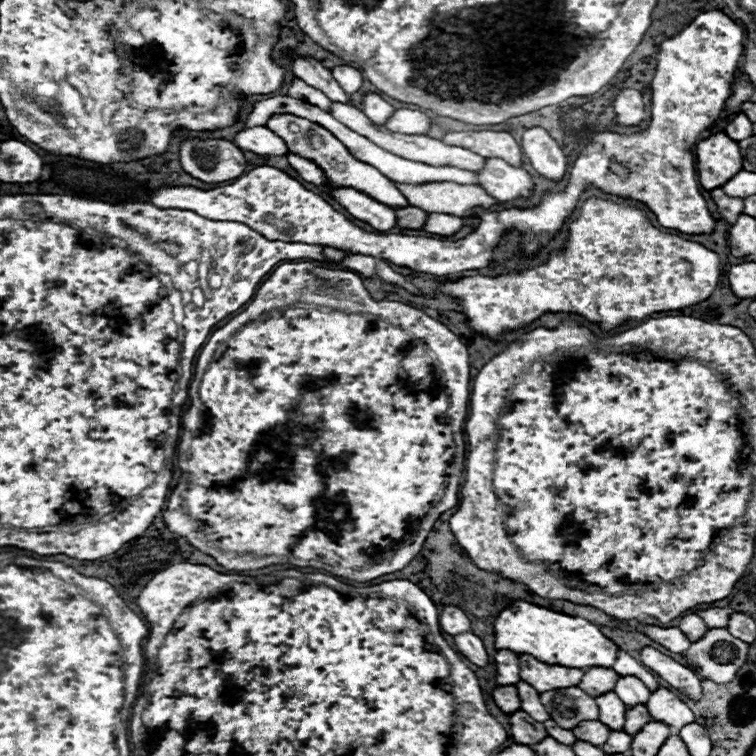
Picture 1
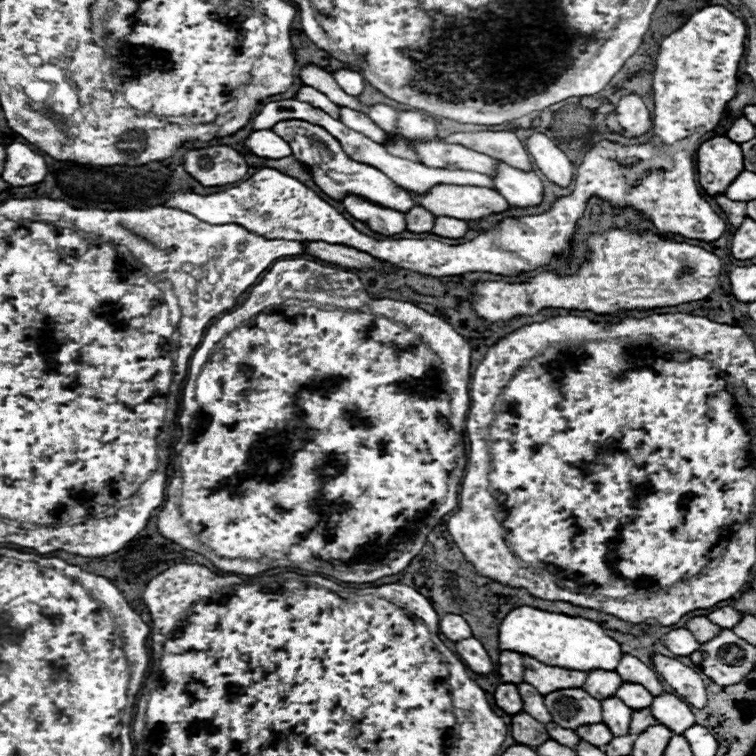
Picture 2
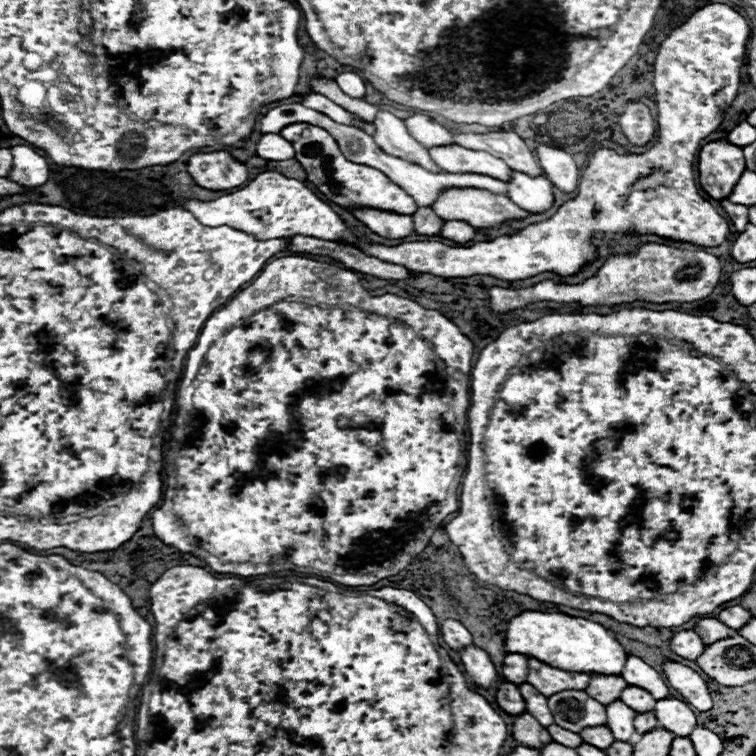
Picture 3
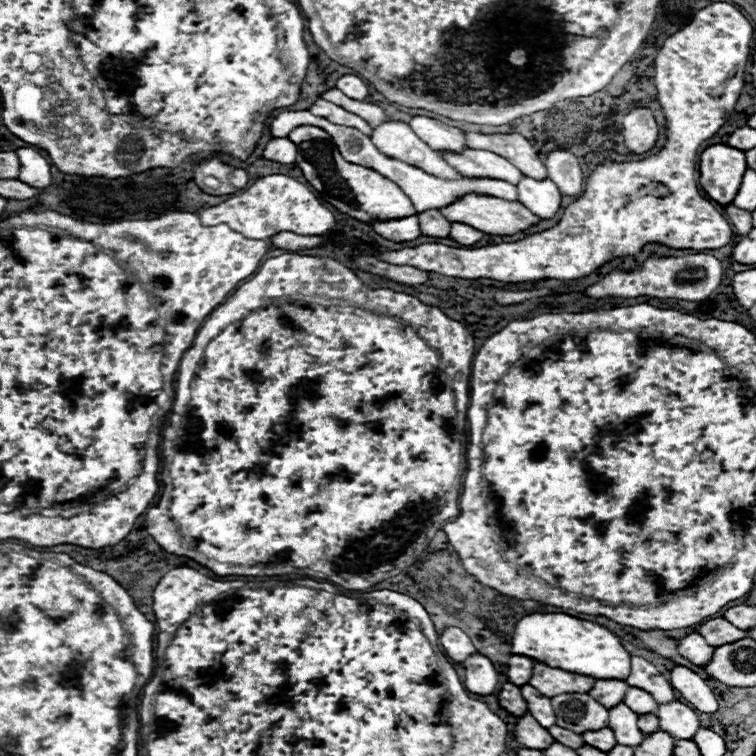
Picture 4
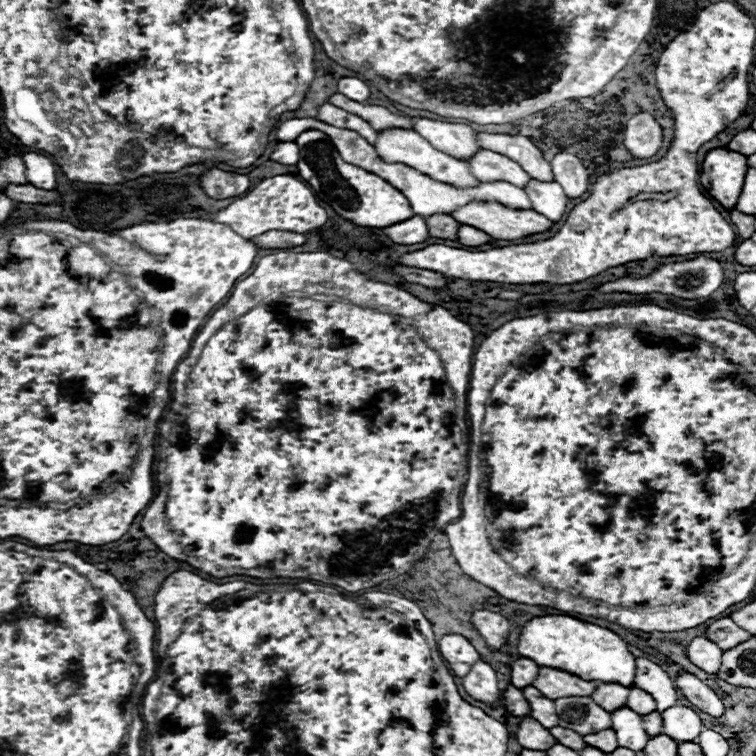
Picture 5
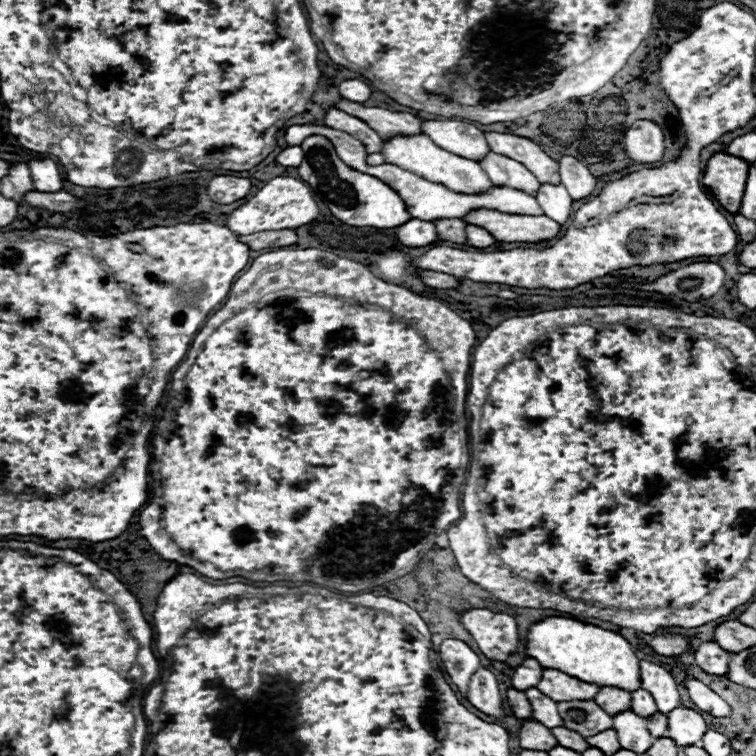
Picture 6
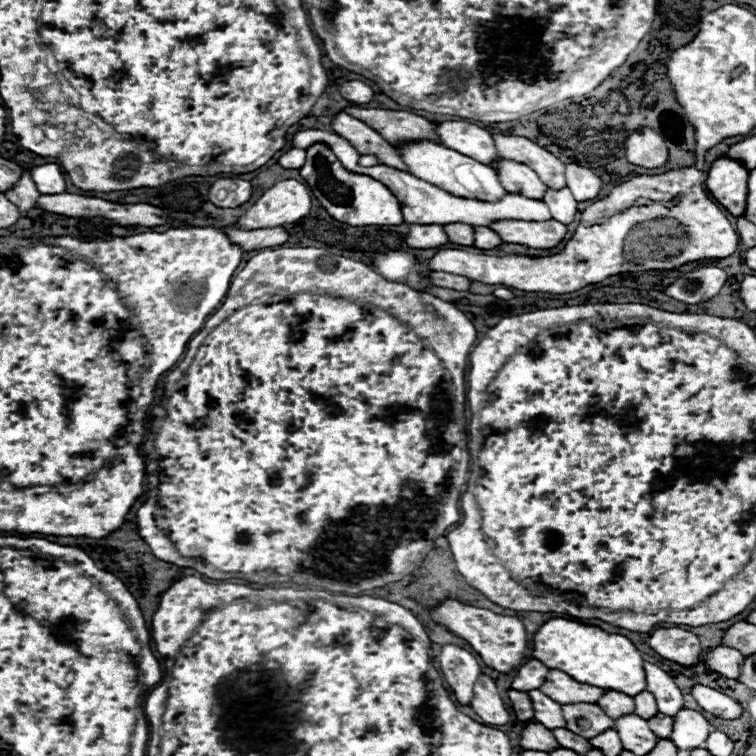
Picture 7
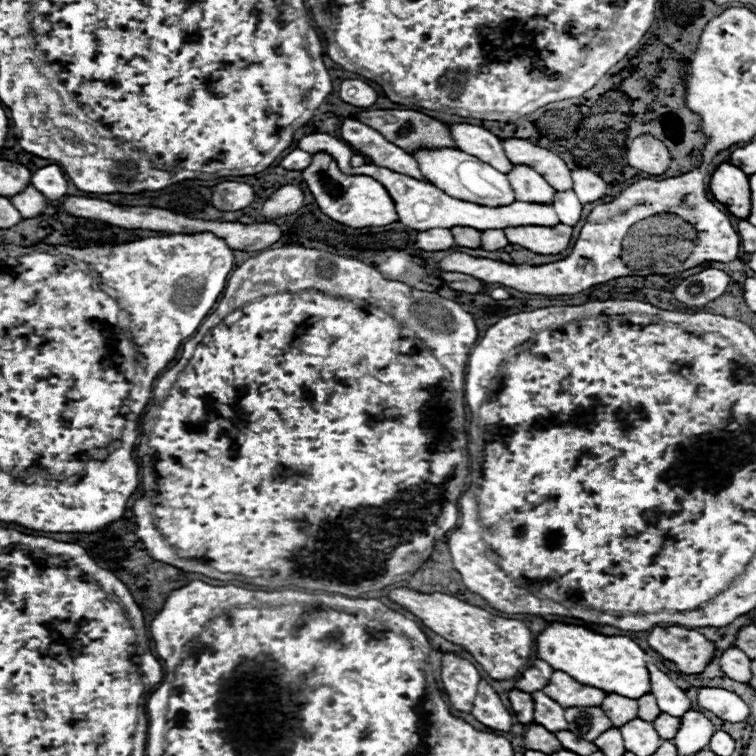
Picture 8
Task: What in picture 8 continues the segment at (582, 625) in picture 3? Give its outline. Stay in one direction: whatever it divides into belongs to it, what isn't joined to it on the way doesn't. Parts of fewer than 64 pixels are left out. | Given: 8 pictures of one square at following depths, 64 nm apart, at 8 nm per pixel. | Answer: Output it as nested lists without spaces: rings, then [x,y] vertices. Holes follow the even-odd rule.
[[[552,622],[536,636],[536,656],[554,670],[570,674],[574,680],[638,700],[650,692],[650,674],[646,670],[646,652],[628,636],[604,636],[584,626]]]

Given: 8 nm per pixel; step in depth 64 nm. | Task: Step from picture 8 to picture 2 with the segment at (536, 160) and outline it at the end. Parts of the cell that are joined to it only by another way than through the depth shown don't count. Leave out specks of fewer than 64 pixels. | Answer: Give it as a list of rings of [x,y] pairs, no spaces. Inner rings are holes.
[[[454,132],[444,138],[444,142],[458,142],[488,154],[490,158],[502,160],[520,170],[532,170],[532,160],[524,150],[524,144],[516,138],[514,132]]]

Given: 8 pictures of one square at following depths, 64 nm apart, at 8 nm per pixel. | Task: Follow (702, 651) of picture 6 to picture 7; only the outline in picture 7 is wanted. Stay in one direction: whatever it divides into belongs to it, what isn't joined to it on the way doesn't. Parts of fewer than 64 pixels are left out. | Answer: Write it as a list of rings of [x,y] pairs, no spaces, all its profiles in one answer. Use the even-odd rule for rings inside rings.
[[[716,646],[710,648],[704,656],[702,662],[710,672],[718,672],[726,678],[736,678],[738,670],[740,670],[740,662],[742,662],[742,654],[734,648],[726,648],[726,646]]]

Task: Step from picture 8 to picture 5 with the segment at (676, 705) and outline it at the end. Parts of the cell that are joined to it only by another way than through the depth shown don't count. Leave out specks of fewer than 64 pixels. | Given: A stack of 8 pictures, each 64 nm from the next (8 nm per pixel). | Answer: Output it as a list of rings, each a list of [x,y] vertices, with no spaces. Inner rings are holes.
[[[636,658],[636,672],[634,672],[634,686],[652,694],[658,704],[658,712],[676,704],[676,686],[670,676],[654,662],[646,658]]]

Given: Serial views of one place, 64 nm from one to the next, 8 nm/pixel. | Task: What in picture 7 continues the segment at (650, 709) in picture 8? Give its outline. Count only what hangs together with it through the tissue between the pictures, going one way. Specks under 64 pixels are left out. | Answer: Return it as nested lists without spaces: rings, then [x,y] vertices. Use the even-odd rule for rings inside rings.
[[[640,692],[634,696],[634,714],[650,720],[654,714],[658,714],[658,706],[656,706],[656,700],[650,692]]]

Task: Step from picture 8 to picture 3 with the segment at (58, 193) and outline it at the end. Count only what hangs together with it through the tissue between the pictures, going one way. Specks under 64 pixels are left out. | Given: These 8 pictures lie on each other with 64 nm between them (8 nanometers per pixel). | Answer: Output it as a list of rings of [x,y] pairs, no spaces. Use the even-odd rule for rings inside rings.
[[[12,146],[10,148],[12,158],[14,158],[14,166],[8,174],[10,180],[26,186],[26,188],[34,188],[34,186],[42,186],[46,184],[48,176],[50,176],[50,168],[44,156],[36,154],[30,146]]]

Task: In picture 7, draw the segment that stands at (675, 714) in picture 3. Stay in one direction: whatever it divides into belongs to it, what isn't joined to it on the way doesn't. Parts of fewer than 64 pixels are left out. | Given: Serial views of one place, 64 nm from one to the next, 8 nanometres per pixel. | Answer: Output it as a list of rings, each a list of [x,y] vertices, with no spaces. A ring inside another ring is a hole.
[[[682,708],[674,716],[674,726],[672,726],[670,740],[678,746],[678,750],[688,750],[690,752],[692,748],[698,748],[706,742],[710,730],[712,728],[710,728],[708,720],[700,712]]]

